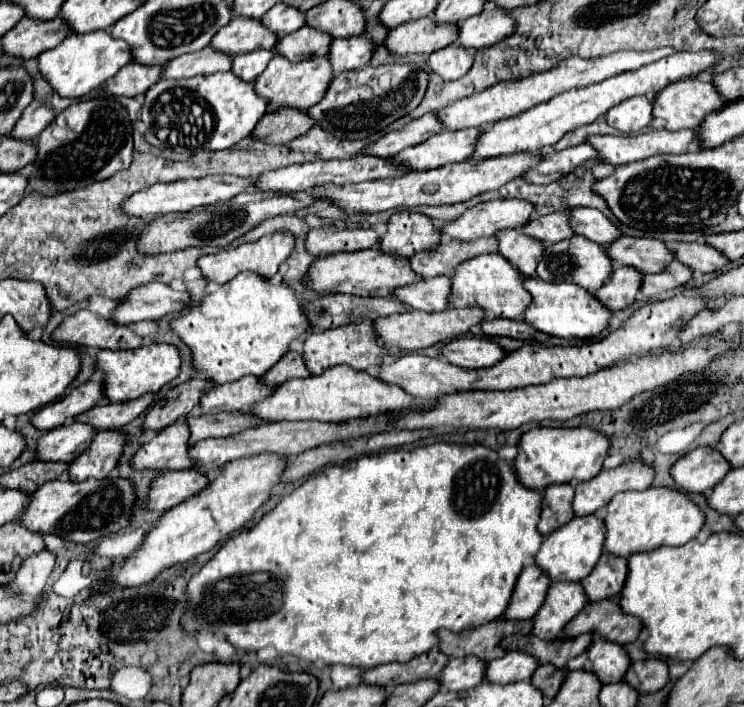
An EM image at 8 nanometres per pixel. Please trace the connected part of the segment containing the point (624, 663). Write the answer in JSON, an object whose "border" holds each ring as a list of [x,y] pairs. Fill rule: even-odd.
{"border":[[[595,637],[589,649],[579,657],[571,659],[567,667],[591,671],[597,675],[601,685],[609,685],[609,683],[619,683],[623,679],[629,663],[631,661],[621,645]]]}

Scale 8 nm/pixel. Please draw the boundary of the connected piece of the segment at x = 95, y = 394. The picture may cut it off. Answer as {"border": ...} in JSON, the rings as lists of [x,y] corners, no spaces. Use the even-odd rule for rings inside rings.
{"border":[[[87,381],[75,389],[71,389],[67,395],[57,399],[55,403],[39,409],[31,423],[37,429],[49,431],[55,427],[61,427],[65,423],[71,423],[77,415],[85,413],[87,409],[103,403],[103,381]]]}

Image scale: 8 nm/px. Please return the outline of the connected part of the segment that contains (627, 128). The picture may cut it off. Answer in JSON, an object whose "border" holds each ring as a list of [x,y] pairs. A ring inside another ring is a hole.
{"border":[[[631,97],[621,101],[607,113],[607,123],[621,133],[637,133],[653,119],[653,103],[647,97]]]}

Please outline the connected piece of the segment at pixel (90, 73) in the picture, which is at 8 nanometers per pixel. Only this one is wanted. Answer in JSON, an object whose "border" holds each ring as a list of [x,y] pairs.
{"border":[[[93,31],[87,35],[67,35],[55,49],[39,53],[39,73],[51,85],[59,97],[77,99],[89,91],[101,87],[109,77],[113,77],[123,65],[131,61],[129,45],[123,39],[113,39],[109,31]]]}

